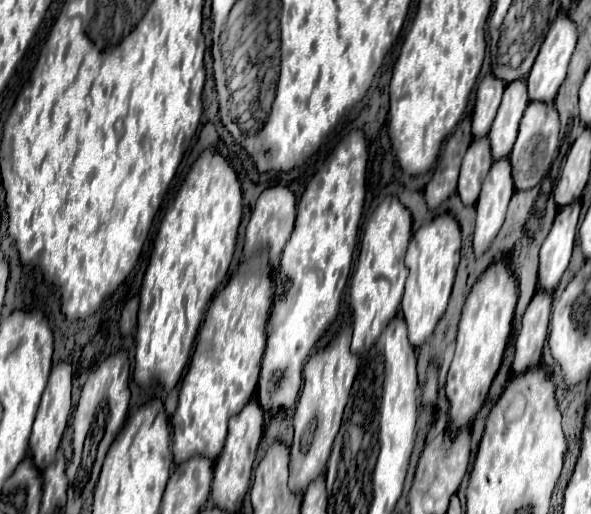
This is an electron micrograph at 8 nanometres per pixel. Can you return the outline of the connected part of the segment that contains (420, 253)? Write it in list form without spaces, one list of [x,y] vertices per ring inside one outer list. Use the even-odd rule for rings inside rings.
[[[451,214],[435,216],[429,224],[421,226],[413,234],[413,242],[405,258],[409,276],[407,276],[405,292],[401,300],[401,312],[407,324],[407,336],[413,346],[421,346],[433,334],[437,320],[445,312],[453,278],[455,278],[455,270],[459,264],[459,248],[461,248],[461,232],[459,232],[457,220]],[[413,246],[417,252],[415,258],[413,258]]]

